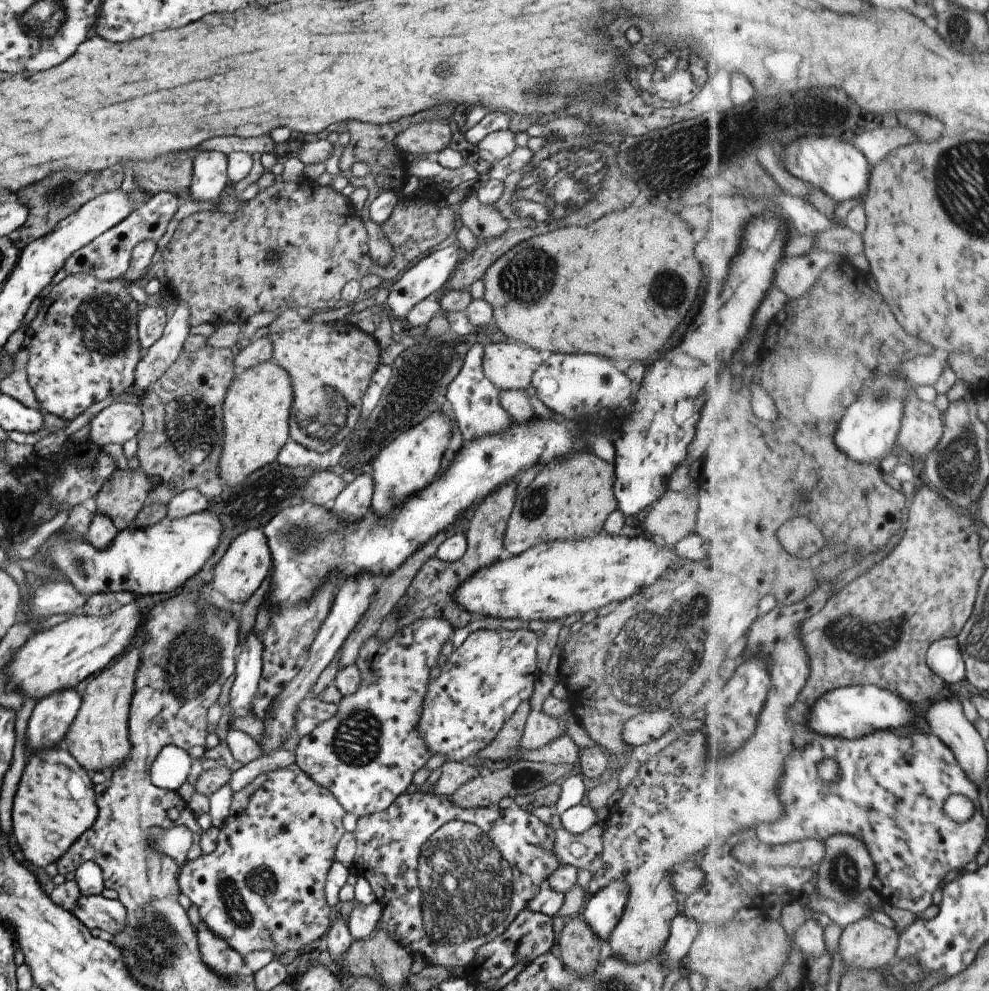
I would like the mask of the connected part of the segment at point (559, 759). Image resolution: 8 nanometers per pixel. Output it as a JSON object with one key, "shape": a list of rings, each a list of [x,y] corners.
{"shape":[[[566,734],[536,751],[520,749],[514,758],[550,765],[575,765],[579,760],[579,748]]]}

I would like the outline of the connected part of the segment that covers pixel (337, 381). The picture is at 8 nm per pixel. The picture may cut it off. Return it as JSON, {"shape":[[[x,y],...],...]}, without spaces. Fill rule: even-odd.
{"shape":[[[346,320],[313,325],[303,324],[295,330],[270,334],[267,338],[273,345],[272,361],[289,375],[293,389],[289,439],[323,455],[354,430],[360,416],[362,399],[372,376],[381,364],[379,344],[372,335],[365,334],[355,324]]]}

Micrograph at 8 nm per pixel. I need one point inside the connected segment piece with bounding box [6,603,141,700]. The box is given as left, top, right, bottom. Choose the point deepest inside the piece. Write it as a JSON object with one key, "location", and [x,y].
{"location":[60,658]}

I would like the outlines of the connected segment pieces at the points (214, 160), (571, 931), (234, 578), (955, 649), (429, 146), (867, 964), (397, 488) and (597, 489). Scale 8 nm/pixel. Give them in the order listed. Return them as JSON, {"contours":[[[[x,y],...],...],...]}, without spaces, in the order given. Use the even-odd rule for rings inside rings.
{"contours":[[[[202,151],[193,161],[189,196],[195,202],[218,199],[228,186],[227,156],[219,151]]],[[[581,916],[566,921],[556,944],[560,948],[559,958],[563,964],[577,975],[594,971],[601,959],[602,941],[594,935]]],[[[250,528],[242,533],[230,544],[222,560],[214,568],[213,588],[224,596],[225,599],[234,603],[246,603],[259,589],[262,582],[273,568],[268,540],[263,530]]],[[[946,638],[934,644],[927,655],[929,666],[942,679],[950,684],[958,684],[966,680],[966,660],[958,638]]],[[[432,120],[414,124],[393,139],[394,147],[404,153],[431,155],[440,153],[451,142],[449,124]]],[[[873,918],[858,920],[848,926],[841,938],[841,958],[852,968],[873,970],[889,967],[898,959],[900,949],[900,932]]],[[[438,410],[390,442],[368,467],[374,480],[374,493],[369,511],[378,512],[380,516],[390,514],[390,510],[394,510],[398,502],[427,488],[443,468],[441,463],[452,434],[453,420],[444,411]]],[[[590,450],[573,453],[564,462],[544,466],[534,482],[516,496],[503,548],[512,557],[549,541],[576,541],[603,532],[606,518],[617,510],[614,497],[614,466]]]]}

